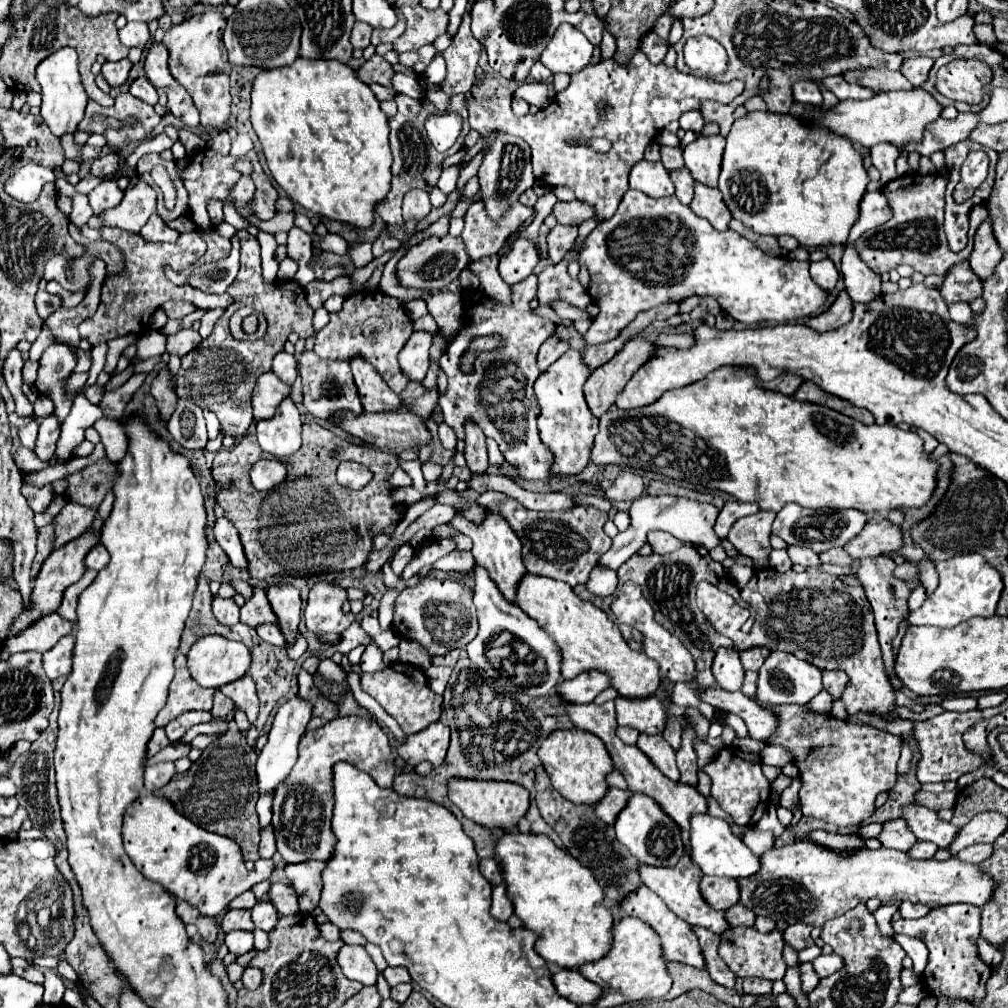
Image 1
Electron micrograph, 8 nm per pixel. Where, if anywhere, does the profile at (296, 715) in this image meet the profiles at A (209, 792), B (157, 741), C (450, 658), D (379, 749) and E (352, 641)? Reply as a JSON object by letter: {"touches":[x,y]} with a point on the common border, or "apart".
{"A":{"touches":[256,774]},"B":"apart","C":"apart","D":{"touches":[294,764]},"E":"apart"}

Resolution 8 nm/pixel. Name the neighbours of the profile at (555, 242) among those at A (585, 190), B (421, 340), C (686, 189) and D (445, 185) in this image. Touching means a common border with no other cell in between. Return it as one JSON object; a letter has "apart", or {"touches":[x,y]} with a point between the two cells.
{"A":"apart","B":"apart","C":"apart","D":"apart"}

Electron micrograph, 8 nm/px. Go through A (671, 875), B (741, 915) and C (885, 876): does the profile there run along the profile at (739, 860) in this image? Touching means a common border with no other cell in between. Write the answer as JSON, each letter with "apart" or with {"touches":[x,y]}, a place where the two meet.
{"A":{"touches":[696,864]},"B":"apart","C":{"touches":[756,872]}}

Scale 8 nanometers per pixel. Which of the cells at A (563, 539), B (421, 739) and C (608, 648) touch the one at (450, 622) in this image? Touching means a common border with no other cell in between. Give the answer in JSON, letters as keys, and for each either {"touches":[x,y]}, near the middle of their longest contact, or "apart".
{"A":"apart","B":"apart","C":"apart"}

